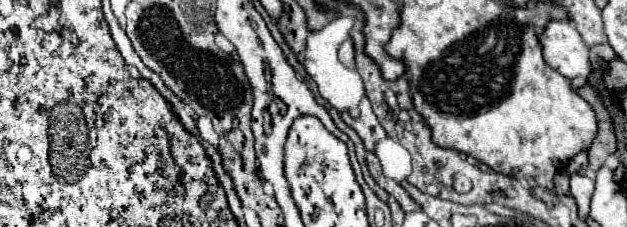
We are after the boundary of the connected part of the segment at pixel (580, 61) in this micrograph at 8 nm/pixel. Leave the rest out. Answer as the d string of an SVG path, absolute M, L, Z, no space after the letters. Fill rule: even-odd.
M549 21L539 37L543 59L549 67L571 81L571 89L585 85L591 73L591 55L577 29L567 21Z

